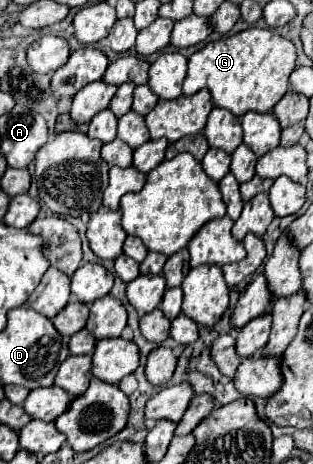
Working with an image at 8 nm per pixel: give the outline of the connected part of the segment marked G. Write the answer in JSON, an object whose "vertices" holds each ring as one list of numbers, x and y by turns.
{"vertices":[[249,27,237,35,207,43,201,51,189,57,189,71,183,83,183,93,193,95,199,89,209,89,217,107,229,109,235,117,247,111,269,113,289,87,289,75,295,69,295,45,279,33,261,27]]}

